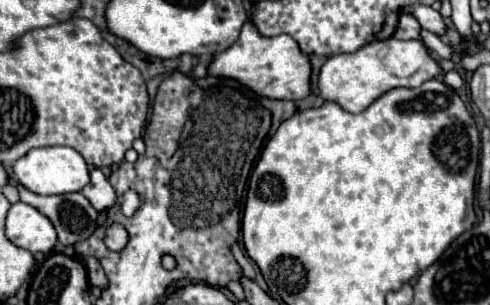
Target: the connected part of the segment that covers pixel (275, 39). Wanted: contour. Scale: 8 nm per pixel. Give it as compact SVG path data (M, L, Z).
M247 20L241 28L239 40L215 56L215 60L209 66L209 74L213 76L225 76L235 78L247 88L251 88L259 96L277 98L277 100L303 100L311 94L311 62L309 56L301 52L299 44L287 36L261 36L257 32L257 26Z

